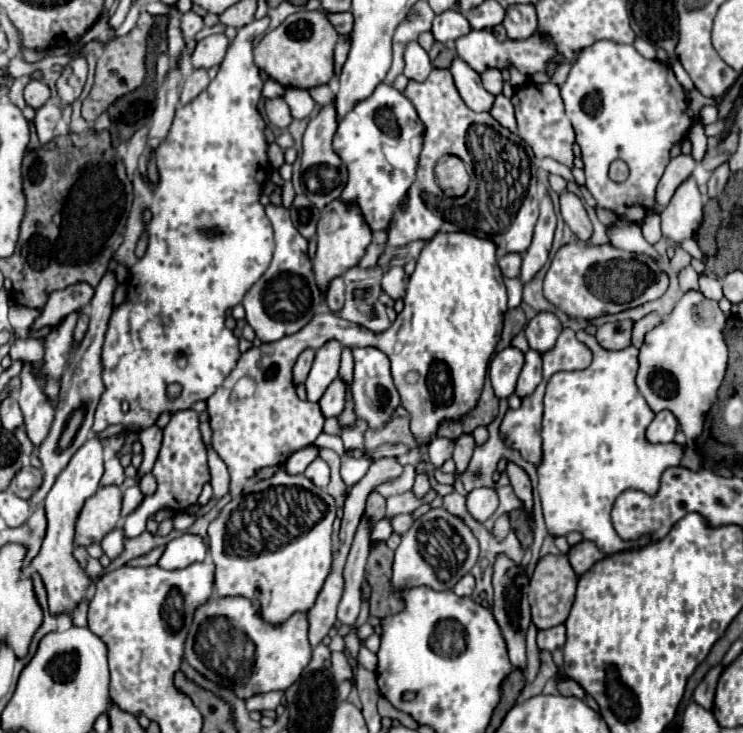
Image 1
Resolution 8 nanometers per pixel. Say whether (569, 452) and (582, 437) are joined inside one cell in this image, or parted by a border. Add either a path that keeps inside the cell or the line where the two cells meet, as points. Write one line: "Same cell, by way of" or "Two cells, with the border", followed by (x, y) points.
Same cell, by way of (574, 445)

